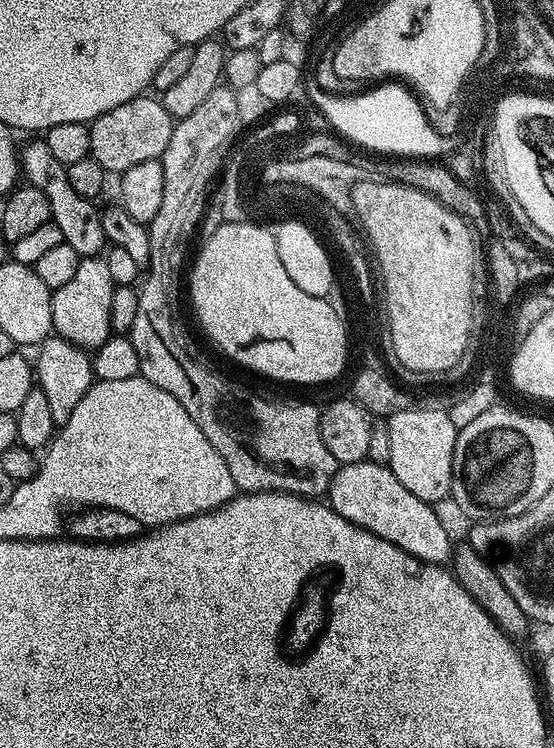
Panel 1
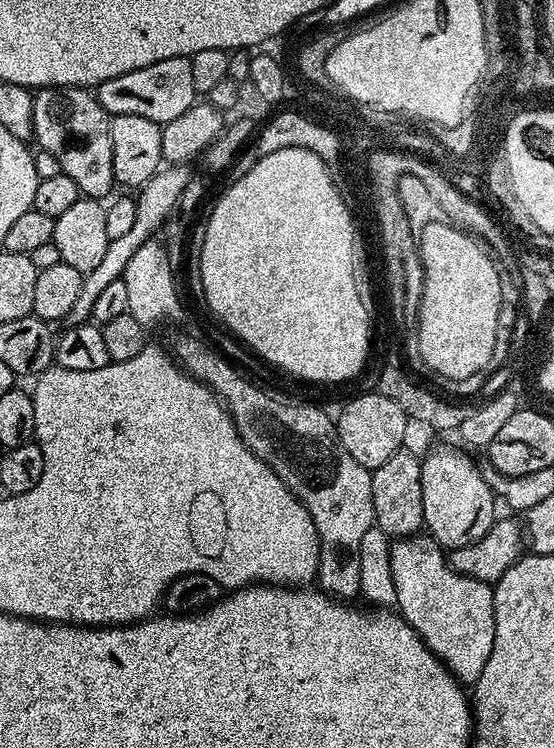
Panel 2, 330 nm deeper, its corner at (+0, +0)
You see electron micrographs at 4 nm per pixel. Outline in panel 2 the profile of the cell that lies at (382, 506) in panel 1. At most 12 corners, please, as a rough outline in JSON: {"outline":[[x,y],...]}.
{"outline":[[427,534],[388,558],[399,615],[461,685],[494,650],[493,585]]}

